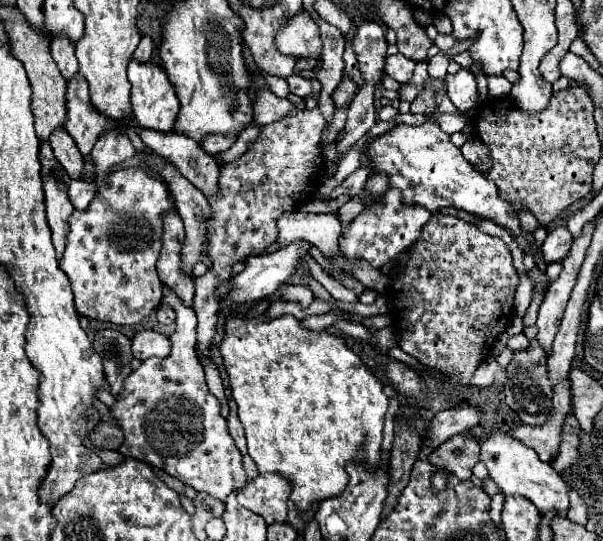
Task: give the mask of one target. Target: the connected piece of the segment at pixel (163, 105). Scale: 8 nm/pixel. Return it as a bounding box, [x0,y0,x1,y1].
[127,60,179,132]

